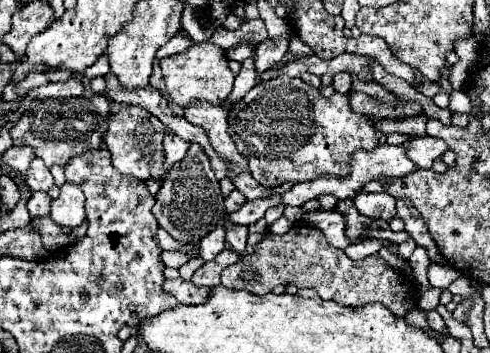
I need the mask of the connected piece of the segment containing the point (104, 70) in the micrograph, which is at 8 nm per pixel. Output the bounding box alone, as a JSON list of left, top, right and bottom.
[85,55,109,79]

